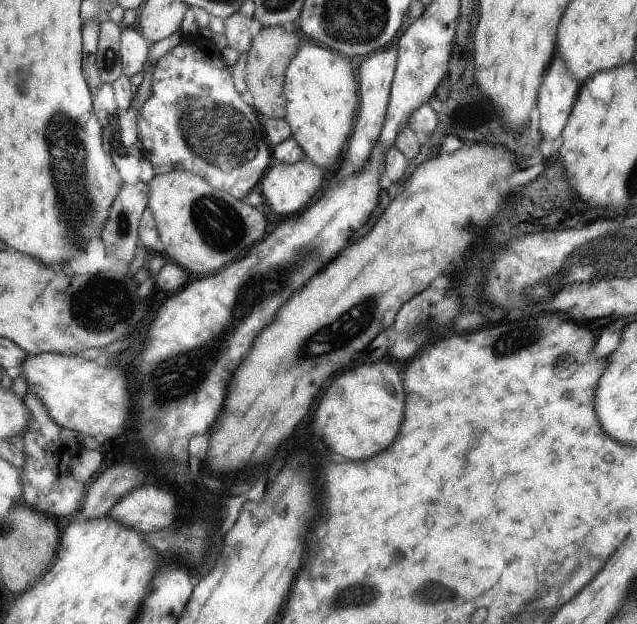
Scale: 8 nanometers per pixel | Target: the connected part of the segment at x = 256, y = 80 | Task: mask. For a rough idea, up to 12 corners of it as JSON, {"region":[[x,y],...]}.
{"region":[[267,26],[252,38],[245,80],[265,119],[286,116],[286,69],[303,41]]}

